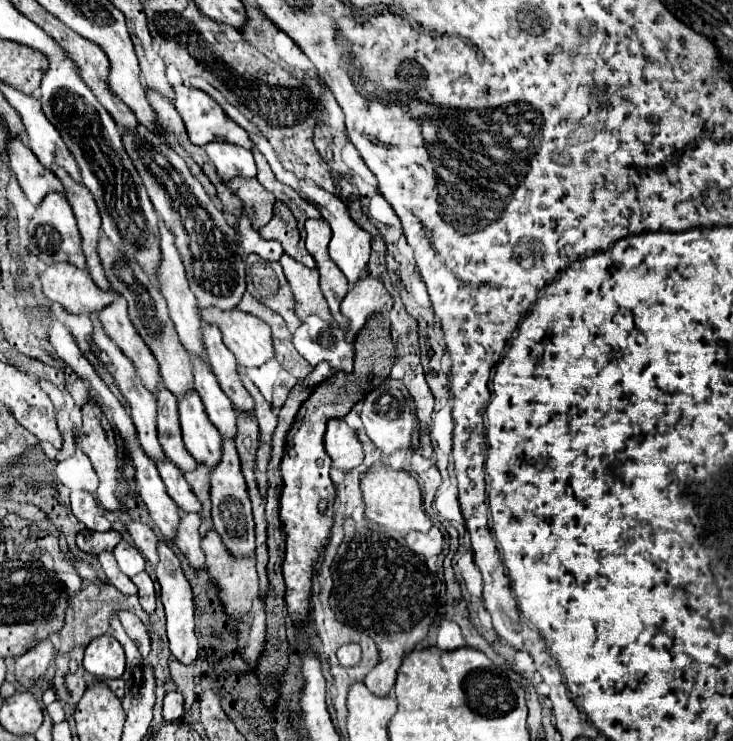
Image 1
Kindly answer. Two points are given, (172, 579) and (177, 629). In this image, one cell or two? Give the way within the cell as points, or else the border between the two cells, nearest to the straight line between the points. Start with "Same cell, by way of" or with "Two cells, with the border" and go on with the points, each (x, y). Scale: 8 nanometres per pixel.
Same cell, by way of (176, 604)

